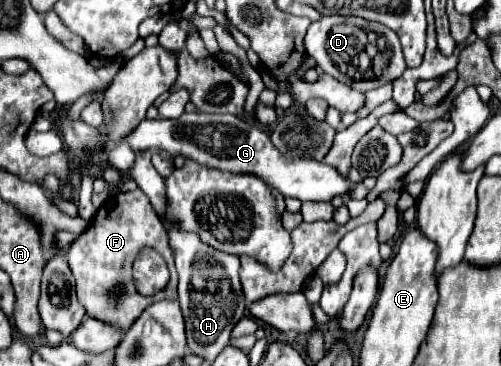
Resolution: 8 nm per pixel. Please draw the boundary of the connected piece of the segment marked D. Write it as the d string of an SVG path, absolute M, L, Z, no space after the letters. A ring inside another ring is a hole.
M323 16L319 22L313 22L305 34L305 50L325 74L359 92L397 80L407 68L399 36L383 24L357 16Z

